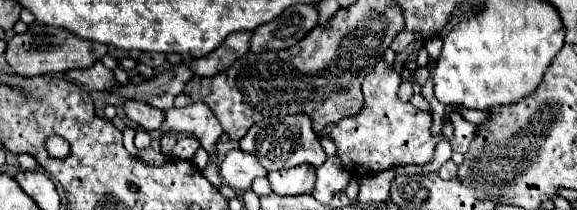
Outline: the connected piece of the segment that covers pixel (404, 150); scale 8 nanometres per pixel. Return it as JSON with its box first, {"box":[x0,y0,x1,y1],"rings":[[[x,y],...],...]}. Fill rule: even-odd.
{"box":[321,66,443,176],"rings":[[[375,66],[371,70],[371,74],[367,74],[367,78],[363,80],[363,96],[365,96],[365,106],[357,116],[351,118],[343,118],[341,122],[327,126],[327,130],[321,136],[331,136],[335,140],[337,146],[337,156],[341,160],[341,164],[347,168],[351,174],[357,176],[367,176],[367,174],[375,174],[381,172],[393,164],[427,164],[433,158],[433,150],[435,144],[443,138],[443,134],[439,138],[433,138],[429,134],[431,128],[431,114],[429,112],[421,112],[417,110],[411,102],[401,102],[397,92],[399,92],[399,84],[401,84],[401,76],[395,72],[393,66]]]}

